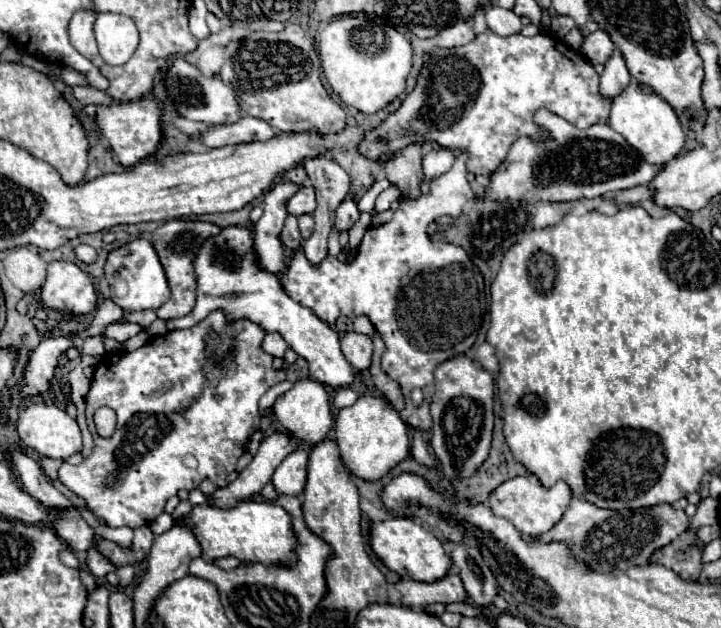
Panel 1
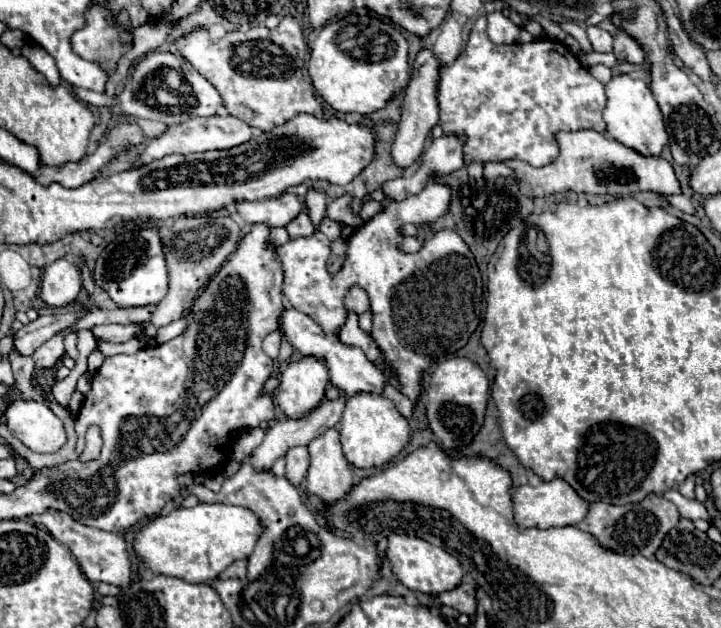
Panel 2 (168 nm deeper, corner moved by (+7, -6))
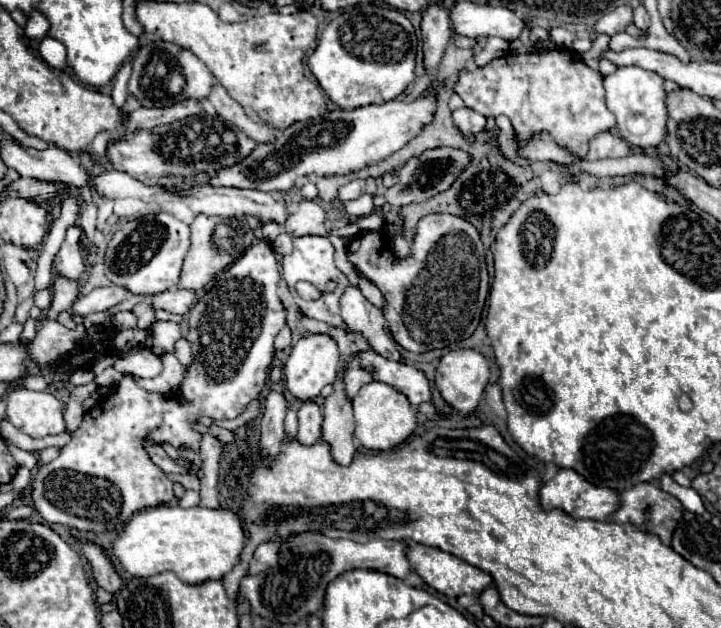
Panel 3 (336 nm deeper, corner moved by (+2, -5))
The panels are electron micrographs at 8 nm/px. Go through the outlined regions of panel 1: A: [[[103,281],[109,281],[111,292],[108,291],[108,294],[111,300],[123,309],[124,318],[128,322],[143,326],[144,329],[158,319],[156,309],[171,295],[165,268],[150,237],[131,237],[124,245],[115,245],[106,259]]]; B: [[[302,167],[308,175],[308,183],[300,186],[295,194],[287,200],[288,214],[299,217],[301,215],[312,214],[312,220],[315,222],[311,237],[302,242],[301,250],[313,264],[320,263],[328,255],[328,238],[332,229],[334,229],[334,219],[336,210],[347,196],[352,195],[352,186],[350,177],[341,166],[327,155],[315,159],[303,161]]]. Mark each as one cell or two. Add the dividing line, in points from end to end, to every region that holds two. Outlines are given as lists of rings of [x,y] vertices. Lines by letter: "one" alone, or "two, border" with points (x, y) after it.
A: two, border (155, 310), (147, 308), (132, 310), (125, 314)
B: two, border (308, 183), (311, 185), (315, 195), (315, 207), (312, 214)

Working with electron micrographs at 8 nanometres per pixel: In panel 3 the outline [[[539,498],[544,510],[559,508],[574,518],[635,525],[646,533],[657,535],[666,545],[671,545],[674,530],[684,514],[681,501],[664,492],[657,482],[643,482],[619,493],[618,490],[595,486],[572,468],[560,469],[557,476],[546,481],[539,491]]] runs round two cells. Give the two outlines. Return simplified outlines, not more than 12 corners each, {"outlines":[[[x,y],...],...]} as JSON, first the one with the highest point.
{"outlines":[[[560,469],[539,491],[544,510],[608,521],[618,490]],[[654,481],[620,493],[608,521],[638,526],[671,545],[678,498]]]}

